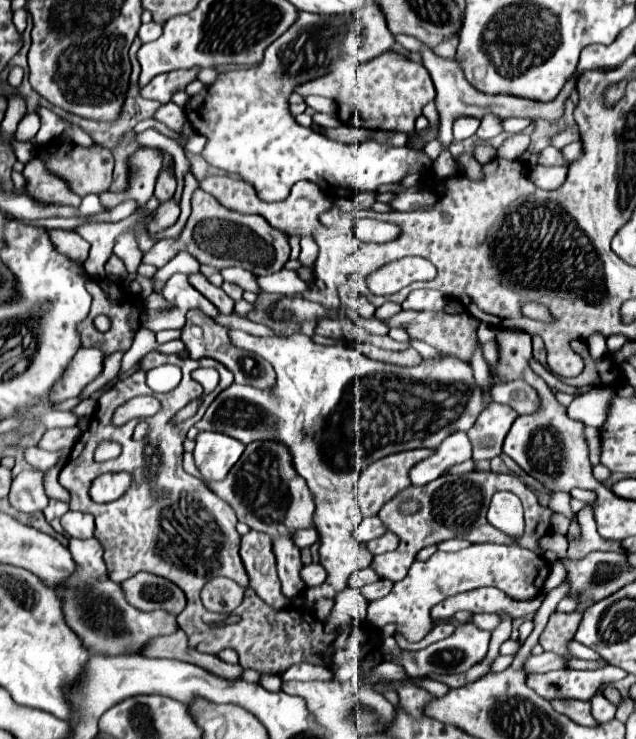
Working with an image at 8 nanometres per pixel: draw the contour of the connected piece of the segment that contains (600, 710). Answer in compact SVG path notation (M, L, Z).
M597 693L593 699L591 699L591 715L595 717L595 721L599 723L605 723L605 721L611 721L615 717L615 705L611 701L607 701L601 693Z

